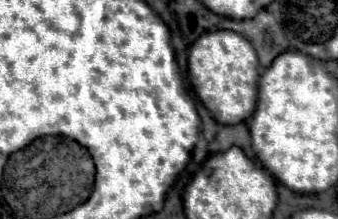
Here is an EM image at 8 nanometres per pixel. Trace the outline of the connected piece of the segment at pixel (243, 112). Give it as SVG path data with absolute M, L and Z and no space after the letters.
M219 29L197 37L189 51L188 72L199 99L219 123L235 125L251 117L251 113L255 111L259 59L253 45L243 35Z

